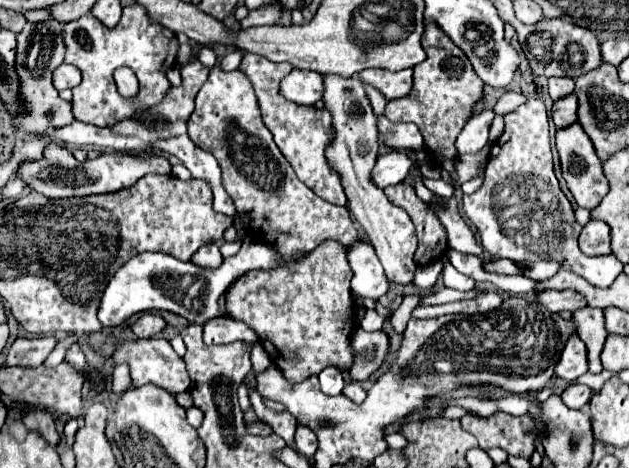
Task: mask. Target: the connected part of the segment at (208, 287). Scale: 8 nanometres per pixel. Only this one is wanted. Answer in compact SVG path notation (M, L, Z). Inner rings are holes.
M245 237L239 253L233 257L227 257L225 263L213 271L201 271L201 267L193 267L193 263L177 261L165 253L137 253L111 277L111 281L103 293L97 317L103 325L121 325L139 311L165 309L165 311L183 315L191 323L203 325L205 321L221 315L217 299L241 275L245 275L247 271L253 271L253 269L269 271L275 267L285 267L287 263L297 263L297 261L303 261L305 257L307 257L307 253L297 253L291 259L285 259L273 247L269 247L267 243L257 241L253 237Z

